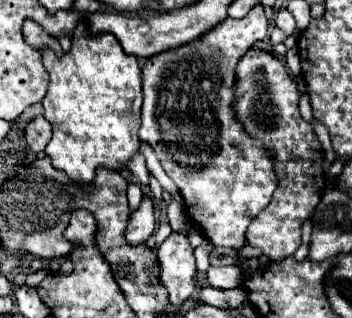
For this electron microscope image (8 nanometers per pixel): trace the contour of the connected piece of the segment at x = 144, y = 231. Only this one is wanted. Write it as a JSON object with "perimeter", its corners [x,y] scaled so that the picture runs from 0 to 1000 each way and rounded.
{"perimeter":[[[420,616],[403,623],[398,648],[369,673],[364,711],[358,711],[358,761],[375,774],[392,774],[403,761],[415,761],[432,730],[438,730],[438,654],[432,654],[432,629]]]}

